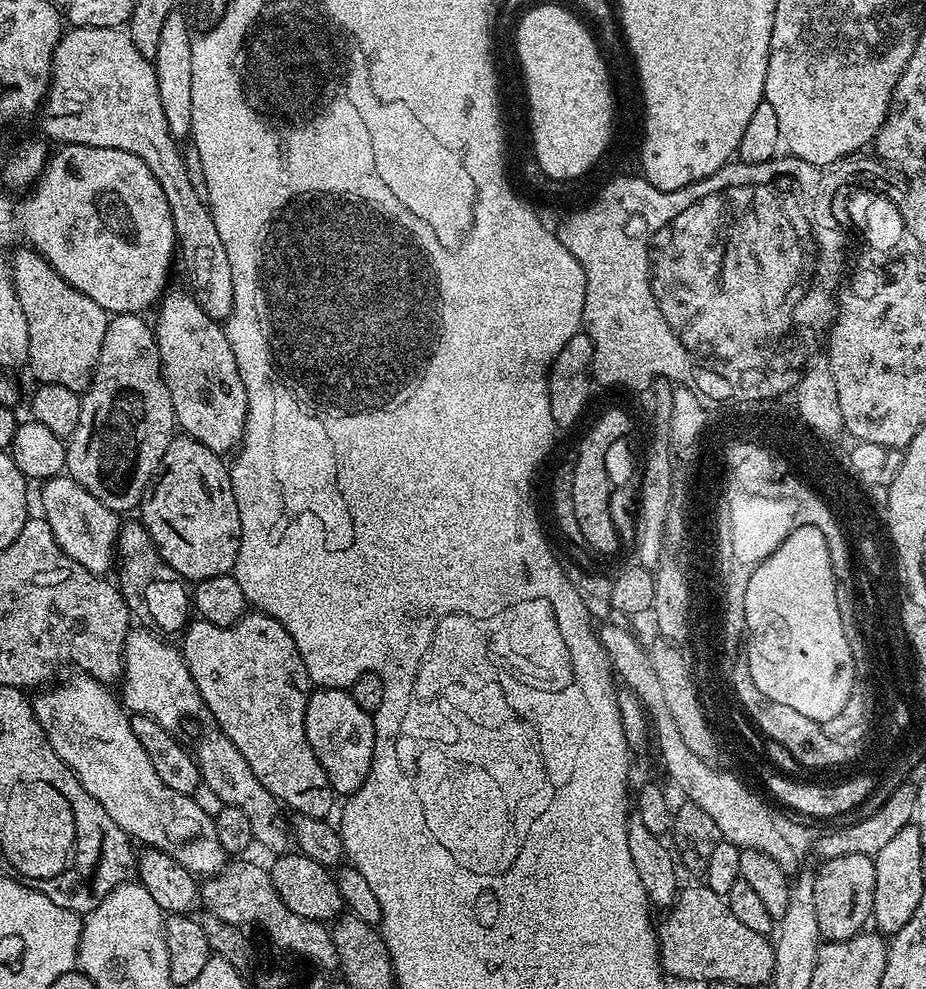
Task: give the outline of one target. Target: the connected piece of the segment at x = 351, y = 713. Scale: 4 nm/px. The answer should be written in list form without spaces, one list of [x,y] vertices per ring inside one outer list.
[[[320,686],[309,695],[306,706],[306,738],[310,742],[310,750],[314,750],[314,758],[322,762],[322,770],[326,770],[326,778],[330,778],[330,786],[337,797],[347,798],[352,796],[362,782],[370,774],[370,766],[374,758],[374,746],[376,745],[376,722],[373,713],[362,710],[358,702],[354,702],[351,691],[340,688],[328,688]]]

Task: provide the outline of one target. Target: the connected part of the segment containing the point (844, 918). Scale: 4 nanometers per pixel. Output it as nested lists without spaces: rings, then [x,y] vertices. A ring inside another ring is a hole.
[[[842,854],[842,858],[830,858],[829,860],[823,861],[819,865],[820,869],[815,869],[814,875],[816,881],[814,882],[814,914],[818,914],[818,930],[820,931],[821,937],[825,941],[829,940],[849,940],[855,936],[860,935],[861,932],[865,931],[866,925],[871,921],[872,918],[872,907],[874,906],[874,859],[870,856],[863,856],[862,854]]]

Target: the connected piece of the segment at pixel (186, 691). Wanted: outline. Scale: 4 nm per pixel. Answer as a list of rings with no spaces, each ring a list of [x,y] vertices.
[[[140,628],[129,631],[124,643],[124,671],[122,673],[122,685],[124,684],[124,696],[122,692],[122,703],[129,713],[149,716],[154,718],[163,728],[176,730],[183,720],[188,720],[191,716],[204,716],[206,709],[204,700],[198,694],[198,686],[194,678],[190,678],[190,670],[184,661],[184,653],[179,647],[167,644],[163,635],[155,631],[147,632]]]

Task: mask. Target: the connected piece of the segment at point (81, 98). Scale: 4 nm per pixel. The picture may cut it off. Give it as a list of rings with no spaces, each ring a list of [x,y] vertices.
[[[72,26],[69,29],[69,32],[67,29],[61,35],[58,46],[54,50],[52,83],[48,85],[48,94],[42,105],[42,111],[39,113],[39,116],[41,115],[40,124],[44,127],[45,132],[43,135],[49,141],[57,140],[57,145],[60,146],[66,144],[85,144],[86,146],[98,146],[99,148],[109,148],[110,150],[126,150],[130,154],[138,154],[138,158],[142,158],[142,162],[146,162],[146,166],[150,166],[150,174],[154,174],[154,178],[158,178],[158,186],[162,186],[162,190],[168,195],[168,205],[170,206],[170,214],[174,222],[174,230],[176,231],[178,256],[179,259],[184,259],[184,272],[188,275],[189,285],[187,284],[187,287],[190,289],[192,297],[196,299],[196,304],[202,306],[202,310],[206,314],[210,314],[210,318],[221,322],[227,321],[228,317],[232,314],[232,307],[234,306],[234,276],[230,274],[230,258],[226,258],[226,246],[222,246],[222,237],[218,234],[218,226],[214,226],[211,210],[208,209],[207,204],[204,204],[197,197],[197,192],[194,191],[193,185],[190,183],[181,145],[170,134],[170,126],[166,124],[166,114],[162,111],[162,98],[158,94],[158,74],[156,73],[155,63],[147,60],[142,54],[138,54],[138,46],[134,46],[130,34],[123,27],[78,28]]]

